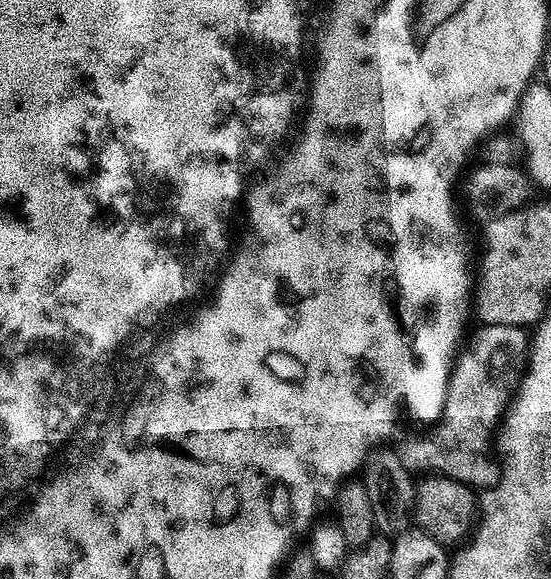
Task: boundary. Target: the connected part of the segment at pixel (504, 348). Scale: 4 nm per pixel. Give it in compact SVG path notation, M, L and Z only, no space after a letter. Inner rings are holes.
M480 324L478 328L475 334L470 334L471 342L469 337L452 364L451 375L447 379L447 397L443 401L443 411L437 421L439 433L431 433L428 437L411 437L403 446L398 446L397 452L401 463L405 463L405 467L410 469L412 474L457 479L476 491L483 491L495 484L501 472L496 454L493 452L493 438L527 368L529 333L522 325Z

